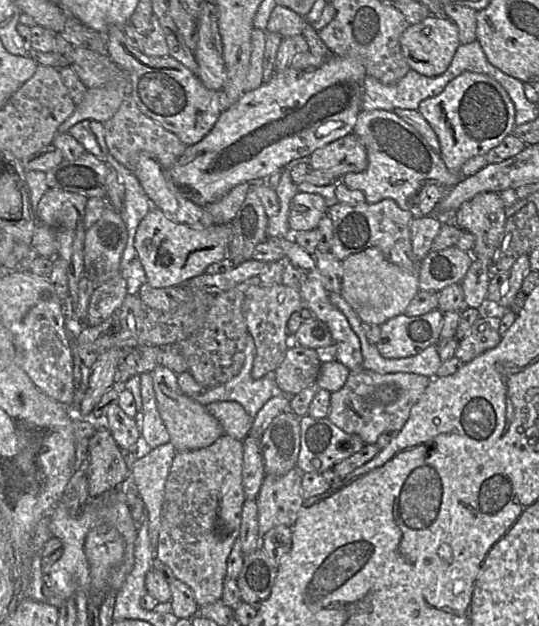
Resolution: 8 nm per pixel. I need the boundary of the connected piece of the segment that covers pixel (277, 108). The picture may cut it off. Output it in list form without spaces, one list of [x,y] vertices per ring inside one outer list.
[[[309,51],[297,55],[292,59],[289,66],[275,72],[266,82],[257,89],[244,94],[235,104],[224,110],[211,131],[198,143],[189,145],[174,165],[168,170],[168,177],[184,189],[187,194],[198,204],[204,205],[215,202],[226,195],[236,185],[251,180],[263,180],[280,171],[285,165],[301,157],[308,157],[314,151],[352,133],[357,117],[362,112],[361,103],[365,92],[365,80],[367,78],[365,67],[357,61],[329,55],[328,58],[316,57]]]

